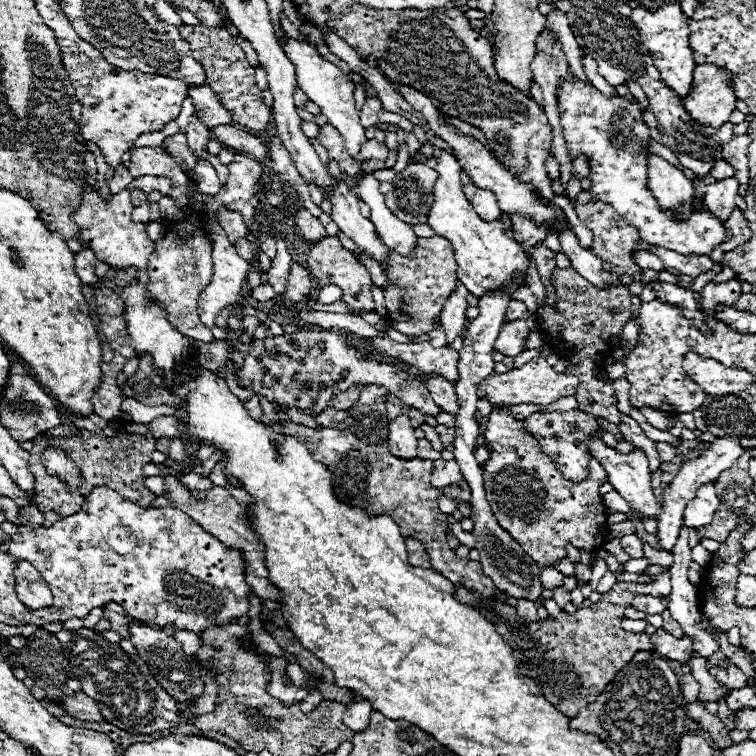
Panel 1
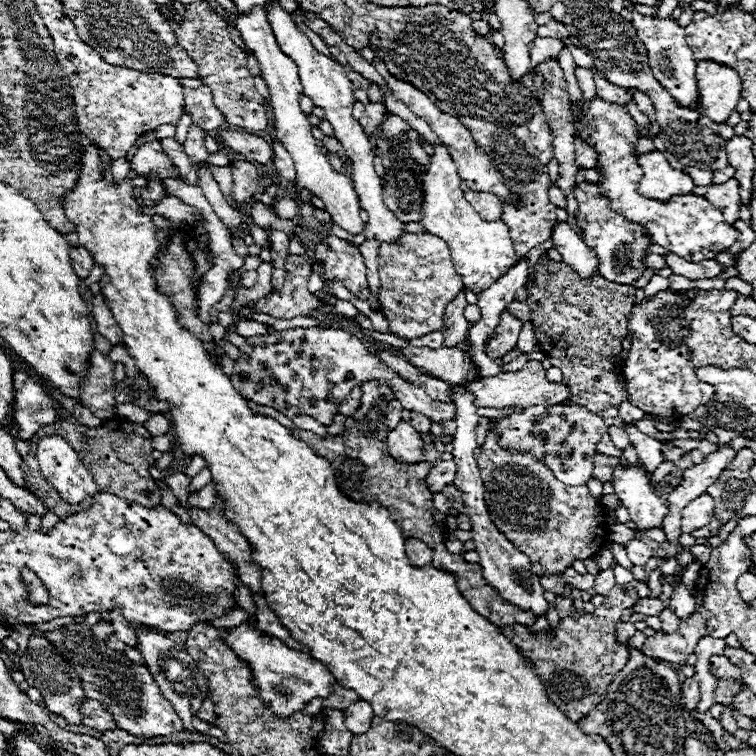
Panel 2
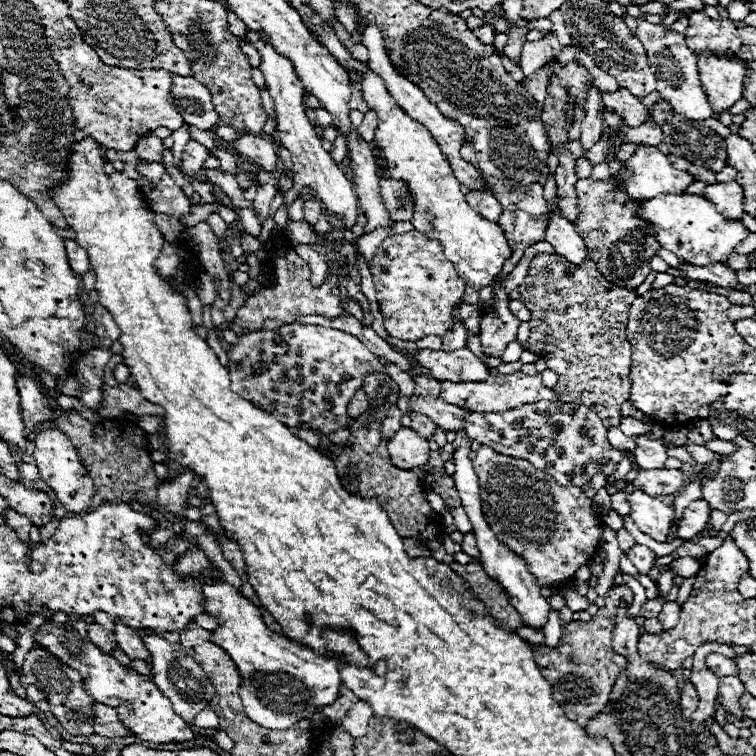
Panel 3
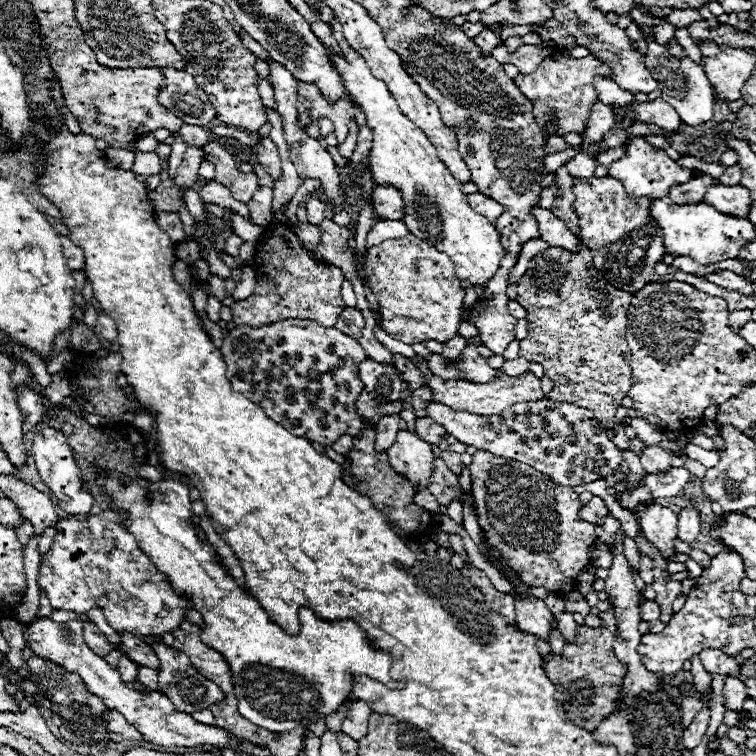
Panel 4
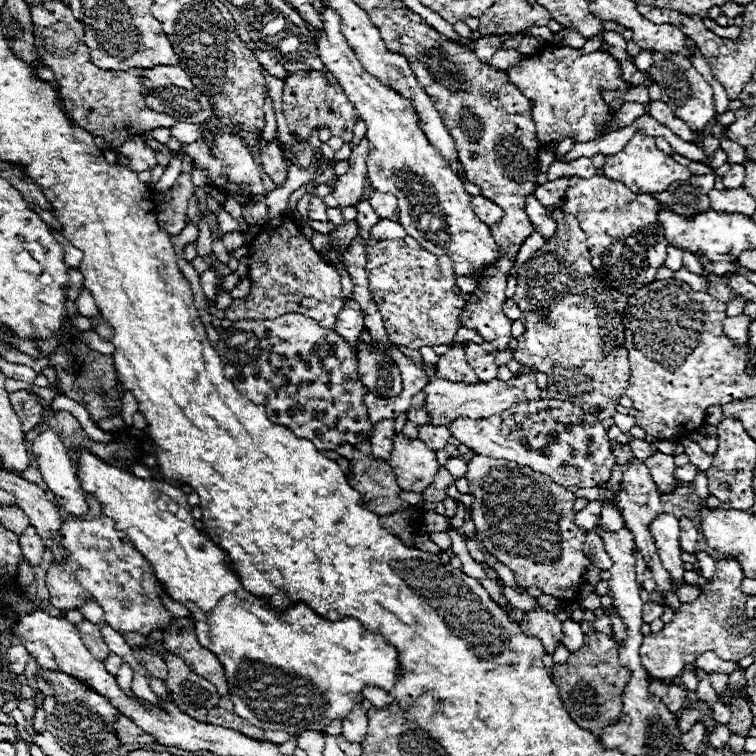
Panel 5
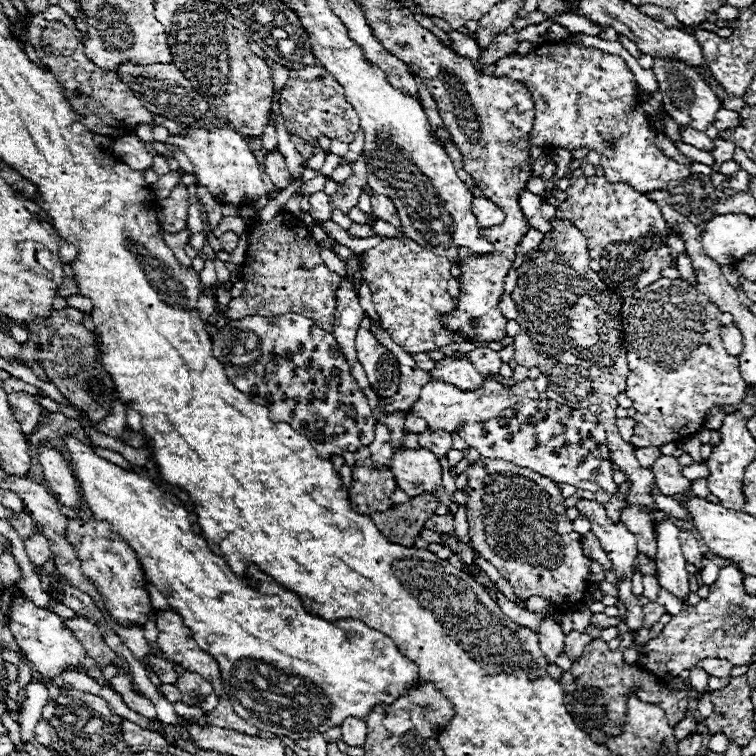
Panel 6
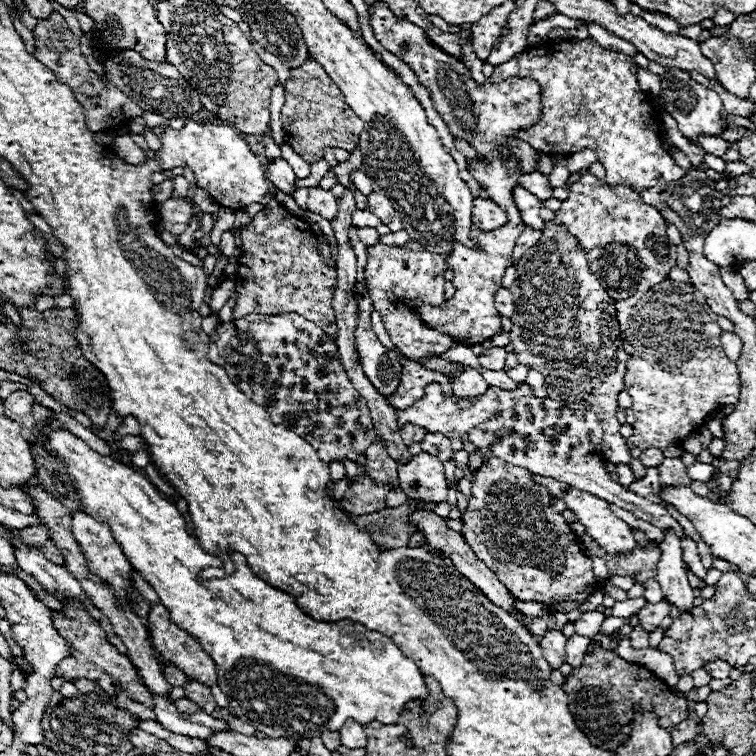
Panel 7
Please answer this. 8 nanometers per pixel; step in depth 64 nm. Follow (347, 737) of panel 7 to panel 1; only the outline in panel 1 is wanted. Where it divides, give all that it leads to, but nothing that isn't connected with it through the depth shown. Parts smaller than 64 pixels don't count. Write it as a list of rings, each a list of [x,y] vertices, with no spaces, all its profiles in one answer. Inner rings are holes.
[[[362,700],[362,702],[356,702],[356,704],[350,704],[344,712],[344,722],[350,730],[354,732],[362,732],[366,730],[368,722],[370,722],[370,716],[372,716],[372,706],[370,702]]]

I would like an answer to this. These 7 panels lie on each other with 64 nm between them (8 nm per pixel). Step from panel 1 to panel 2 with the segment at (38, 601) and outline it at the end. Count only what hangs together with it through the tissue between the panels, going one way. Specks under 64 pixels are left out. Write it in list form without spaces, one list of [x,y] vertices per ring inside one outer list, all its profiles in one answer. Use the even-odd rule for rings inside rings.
[[[26,568],[26,570],[22,572],[22,578],[24,578],[24,582],[26,582],[28,590],[30,590],[30,600],[36,602],[36,604],[46,604],[46,602],[48,602],[48,600],[46,600],[46,598],[48,598],[48,592],[46,592],[46,588],[42,586],[42,582],[38,582],[36,574]]]

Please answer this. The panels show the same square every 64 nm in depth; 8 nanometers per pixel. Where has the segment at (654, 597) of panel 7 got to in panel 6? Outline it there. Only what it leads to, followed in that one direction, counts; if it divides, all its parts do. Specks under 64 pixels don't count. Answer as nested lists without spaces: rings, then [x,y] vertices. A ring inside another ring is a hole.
[[[654,576],[644,578],[644,596],[654,602],[658,598],[658,592],[660,592],[660,584],[656,582],[656,578]],[[646,580],[650,580],[650,582],[646,582]]]

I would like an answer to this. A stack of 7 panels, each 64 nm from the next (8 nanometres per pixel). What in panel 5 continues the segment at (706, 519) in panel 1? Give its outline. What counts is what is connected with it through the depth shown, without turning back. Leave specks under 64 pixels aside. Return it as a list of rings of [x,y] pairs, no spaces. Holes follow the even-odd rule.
[[[682,516],[680,518],[680,546],[682,546],[682,552],[686,552],[690,556],[696,556],[696,552],[698,552],[698,548],[696,548],[698,536],[700,534],[698,534],[696,524],[690,518]]]

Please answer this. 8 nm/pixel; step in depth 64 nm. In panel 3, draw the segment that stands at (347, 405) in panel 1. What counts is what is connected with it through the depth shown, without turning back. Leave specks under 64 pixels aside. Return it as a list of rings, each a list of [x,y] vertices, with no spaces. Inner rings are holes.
[[[360,388],[358,390],[358,394],[354,394],[354,400],[350,400],[350,416],[352,418],[356,418],[360,412],[366,412],[366,410],[369,410],[371,407],[370,404],[368,404],[368,400],[366,400],[366,394],[364,394],[364,390]]]

